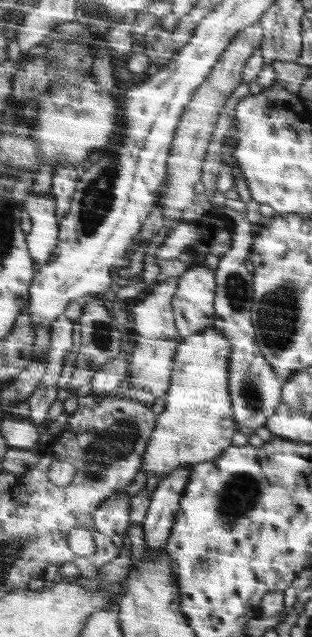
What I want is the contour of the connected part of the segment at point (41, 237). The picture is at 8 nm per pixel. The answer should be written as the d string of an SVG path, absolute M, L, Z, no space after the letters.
M30 192L23 206L32 221L27 242L34 263L46 266L55 255L59 243L59 223L57 222L57 201L51 192L39 196Z

